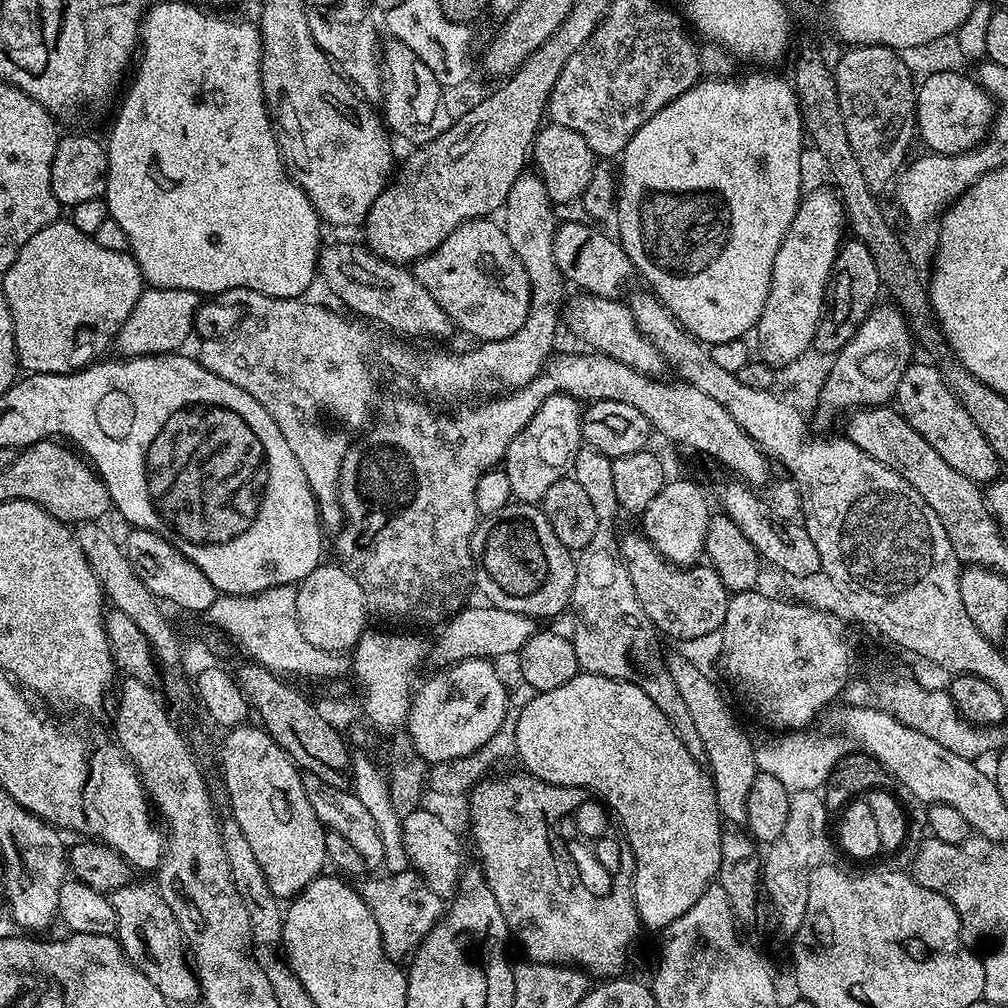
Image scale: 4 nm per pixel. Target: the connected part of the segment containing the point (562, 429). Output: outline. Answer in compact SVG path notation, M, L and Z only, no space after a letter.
M551 396L542 402L531 424L526 425L511 440L502 467L515 491L529 492L532 498L543 497L552 482L567 477L572 472L575 456L583 443L583 411L581 401L574 396Z

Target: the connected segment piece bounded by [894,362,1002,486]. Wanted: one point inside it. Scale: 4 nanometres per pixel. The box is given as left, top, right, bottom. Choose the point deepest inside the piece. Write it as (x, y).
(923, 398)

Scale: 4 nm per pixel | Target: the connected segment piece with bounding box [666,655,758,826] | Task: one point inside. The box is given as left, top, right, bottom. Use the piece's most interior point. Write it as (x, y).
(731, 763)

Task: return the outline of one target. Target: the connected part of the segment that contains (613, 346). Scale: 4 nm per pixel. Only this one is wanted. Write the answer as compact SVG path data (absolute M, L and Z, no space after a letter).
M580 294L569 308L567 305L566 324L592 347L589 349L614 358L634 370L645 372L650 377L659 377L660 371L666 368L664 357L645 336L640 335L631 307L627 303L619 304L620 302L609 296Z

